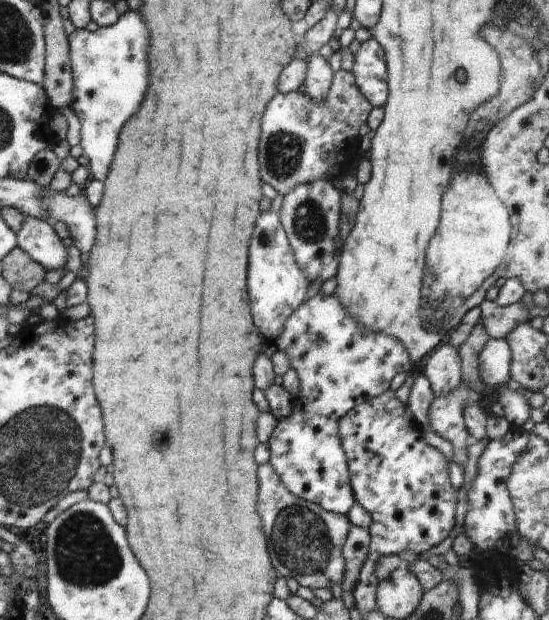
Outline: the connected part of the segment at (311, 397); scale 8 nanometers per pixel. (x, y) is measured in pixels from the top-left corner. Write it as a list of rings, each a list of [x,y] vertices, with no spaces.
[[[318,294],[299,307],[286,323],[286,329],[276,343],[277,350],[283,351],[290,359],[291,368],[299,376],[299,399],[303,403],[304,417],[287,417],[279,420],[269,439],[271,447],[271,467],[275,469],[281,481],[291,495],[309,503],[318,504],[324,511],[343,515],[355,505],[353,487],[348,471],[347,459],[337,433],[340,420],[358,404],[379,396],[390,389],[392,380],[399,373],[411,373],[413,363],[407,353],[407,347],[391,335],[377,333],[369,327],[363,327],[347,307],[335,295]]]

